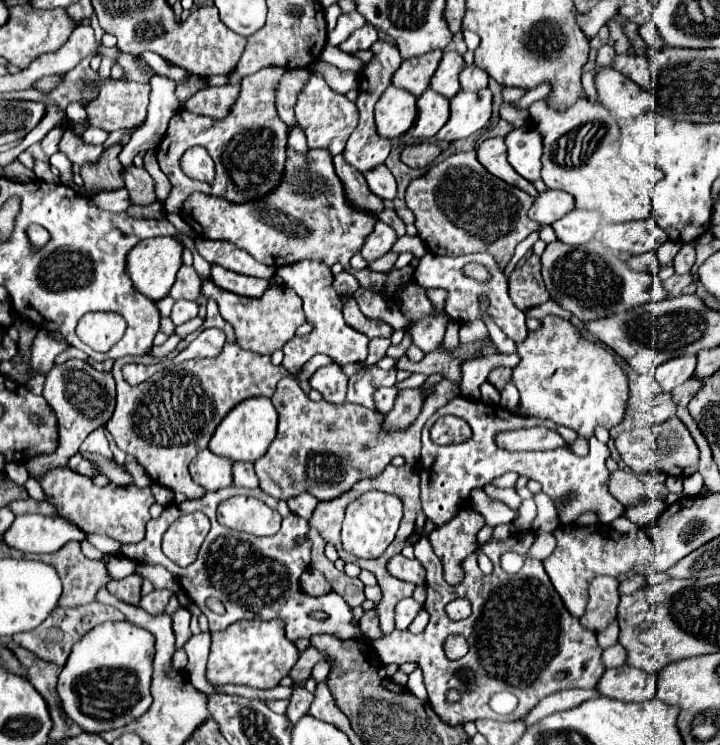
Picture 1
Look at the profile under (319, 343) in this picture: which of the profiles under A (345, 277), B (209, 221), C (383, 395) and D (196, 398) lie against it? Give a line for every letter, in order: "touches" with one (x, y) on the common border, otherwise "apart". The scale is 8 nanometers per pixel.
A: touches (335, 288)
B: touches (303, 260)
C: apart
D: touches (284, 369)

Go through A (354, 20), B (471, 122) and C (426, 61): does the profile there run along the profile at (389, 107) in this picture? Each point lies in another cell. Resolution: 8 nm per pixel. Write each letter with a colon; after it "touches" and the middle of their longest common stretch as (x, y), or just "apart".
A: apart
B: apart
C: touches (405, 89)

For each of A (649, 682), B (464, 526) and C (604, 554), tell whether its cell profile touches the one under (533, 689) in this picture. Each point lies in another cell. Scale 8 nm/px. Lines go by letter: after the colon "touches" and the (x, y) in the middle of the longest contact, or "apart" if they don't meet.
A: touches (601, 678)
B: touches (442, 564)
C: touches (557, 592)

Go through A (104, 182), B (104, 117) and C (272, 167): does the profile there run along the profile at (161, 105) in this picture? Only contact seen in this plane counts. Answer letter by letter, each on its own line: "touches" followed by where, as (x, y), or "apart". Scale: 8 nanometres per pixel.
A: touches (118, 159)
B: touches (147, 106)
C: touches (167, 127)

